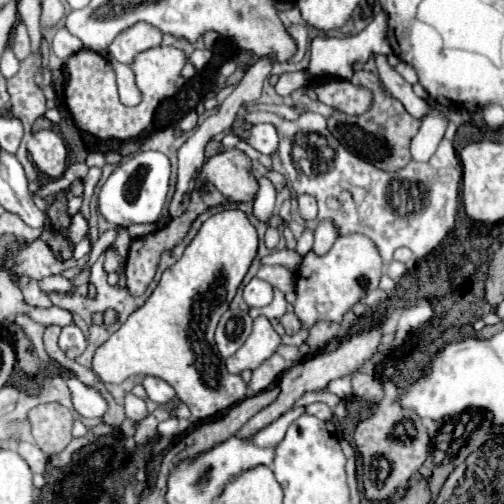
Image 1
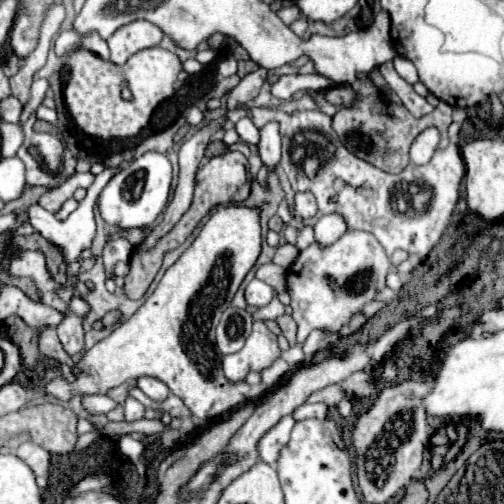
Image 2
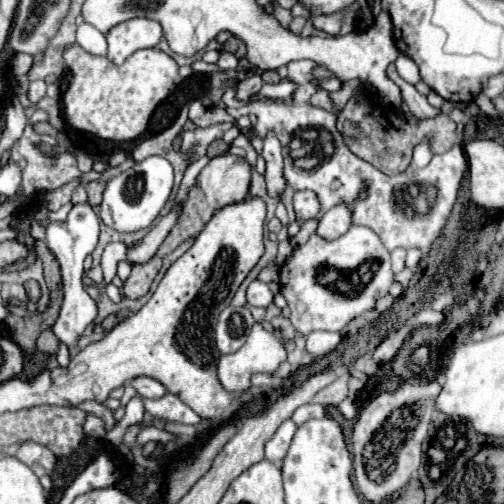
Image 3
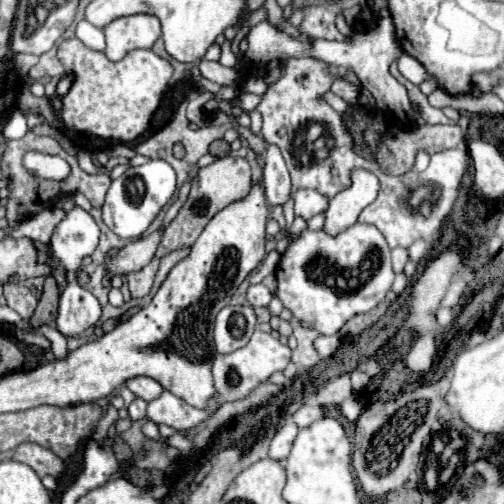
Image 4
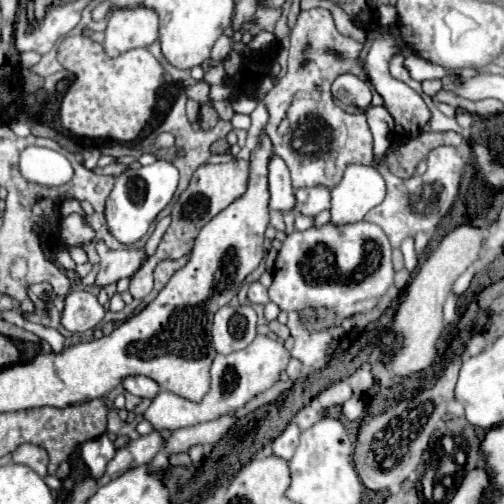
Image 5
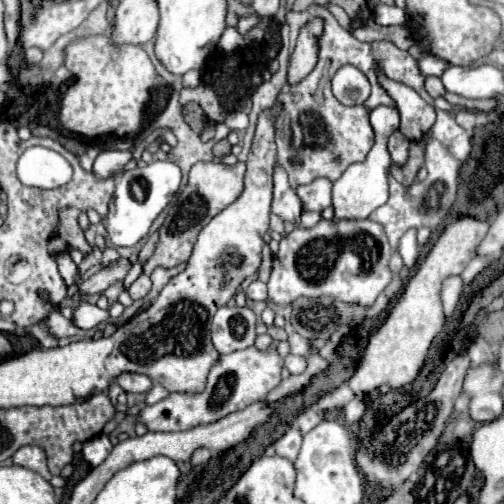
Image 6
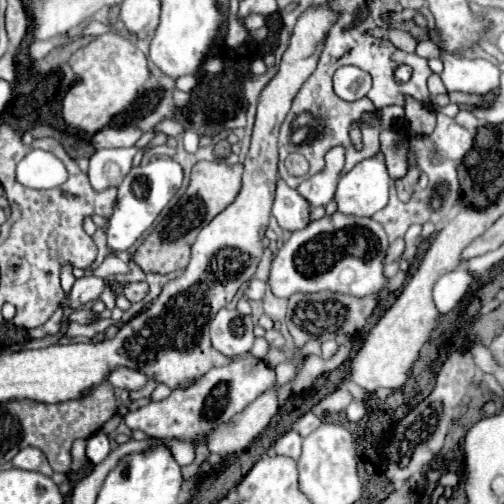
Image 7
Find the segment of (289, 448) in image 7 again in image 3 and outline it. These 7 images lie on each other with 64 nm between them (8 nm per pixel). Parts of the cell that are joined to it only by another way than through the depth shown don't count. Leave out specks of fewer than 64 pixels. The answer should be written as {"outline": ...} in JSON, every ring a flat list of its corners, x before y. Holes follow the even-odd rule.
{"outline":[[284,420,278,426,278,430,274,432,274,436,264,446,264,452,266,452,266,460,268,462,274,462,274,464,280,464,282,462,284,452,288,452,288,448,290,448,290,442,292,442,294,432,296,432,296,424,292,420]]}

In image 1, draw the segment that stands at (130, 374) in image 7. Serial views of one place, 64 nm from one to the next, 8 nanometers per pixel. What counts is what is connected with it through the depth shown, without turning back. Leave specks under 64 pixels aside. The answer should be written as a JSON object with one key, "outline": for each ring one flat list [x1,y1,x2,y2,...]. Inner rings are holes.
{"outline":[[146,376,142,384,144,384,144,388,146,388,148,398,154,400,156,404,160,404,160,406,164,406,164,404,168,404,170,400,176,398,174,388,172,388,168,382,164,382,164,380,156,378,156,376]]}

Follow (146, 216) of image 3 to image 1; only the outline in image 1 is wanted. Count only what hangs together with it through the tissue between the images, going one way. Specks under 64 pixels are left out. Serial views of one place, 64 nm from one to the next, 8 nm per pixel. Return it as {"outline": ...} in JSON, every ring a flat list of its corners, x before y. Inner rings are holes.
{"outline":[[156,150,134,152,126,156,116,166,116,170,108,176,108,180,100,186,98,210,114,226,156,222,166,204,168,182,170,182,170,160,166,154,156,152]]}

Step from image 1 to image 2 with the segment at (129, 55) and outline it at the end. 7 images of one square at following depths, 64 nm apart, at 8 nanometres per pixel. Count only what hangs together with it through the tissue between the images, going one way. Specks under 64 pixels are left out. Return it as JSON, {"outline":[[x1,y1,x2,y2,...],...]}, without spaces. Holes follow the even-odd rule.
{"outline":[[136,20,130,22,122,28,118,28,112,38,108,40,110,46,110,60,114,64,126,64,126,60,144,50,144,48,152,48,158,46,162,40,162,32,160,28,156,28,154,24,148,24,148,20]]}

